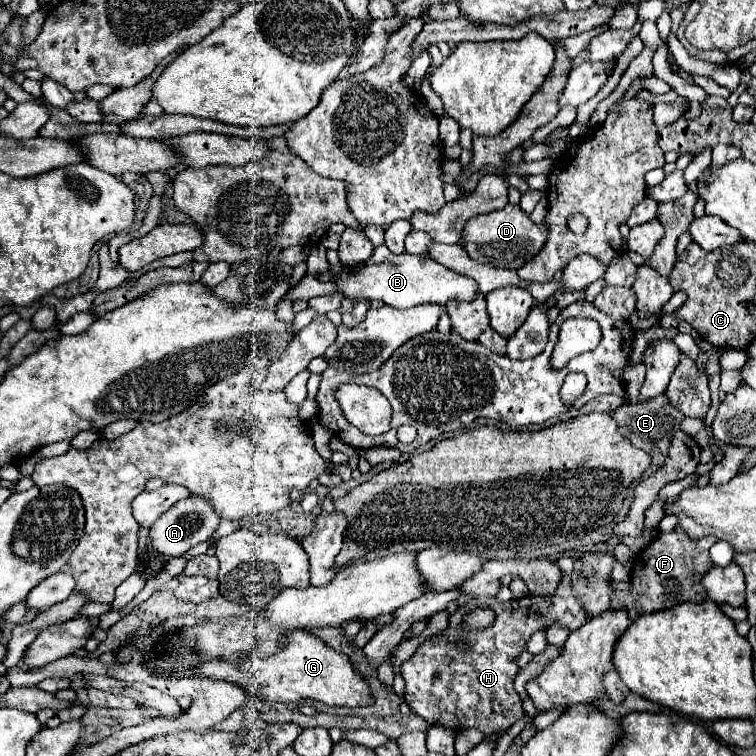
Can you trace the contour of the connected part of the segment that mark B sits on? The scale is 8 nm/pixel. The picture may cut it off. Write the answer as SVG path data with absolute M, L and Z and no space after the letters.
M379 245L371 259L365 263L365 267L355 269L355 271L343 271L337 267L335 273L335 283L343 291L343 295L353 297L353 299L379 299L391 307L397 309L407 309L415 305L425 305L425 303L439 303L445 305L451 299L457 301L473 301L481 291L475 279L459 275L435 259L419 257L419 255L393 255L385 245Z

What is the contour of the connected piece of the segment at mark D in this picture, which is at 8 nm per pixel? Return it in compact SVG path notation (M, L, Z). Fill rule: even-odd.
M511 203L505 205L505 209L471 217L463 231L463 249L471 259L479 263L491 263L503 269L519 269L521 265L525 265L525 261L529 261L541 251L545 241L547 241L545 223L535 225L519 205Z

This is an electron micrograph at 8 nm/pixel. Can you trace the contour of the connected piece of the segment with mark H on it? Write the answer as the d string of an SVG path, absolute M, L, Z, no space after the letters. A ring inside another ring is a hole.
M561 557L557 561L559 569L563 569L563 581L553 597L529 595L509 603L501 603L495 597L475 597L469 605L457 609L453 619L449 619L449 627L463 625L461 617L479 605L489 605L495 611L495 623L485 629L467 629L467 635L443 633L443 637L425 641L413 653L413 657L401 665L401 675L407 683L405 703L411 707L411 711L429 721L429 725L443 723L455 731L475 727L485 735L509 729L515 721L525 719L525 709L519 693L513 687L513 679L519 673L515 661L525 651L529 637L539 629L547 629L555 621L571 631L579 629L587 621L585 609L571 589L575 561L575 557ZM457 639L467 639L467 643L457 645Z

